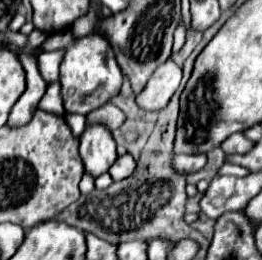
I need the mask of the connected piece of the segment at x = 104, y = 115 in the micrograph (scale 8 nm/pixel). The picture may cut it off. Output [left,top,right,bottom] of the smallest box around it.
[87,103,125,131]

